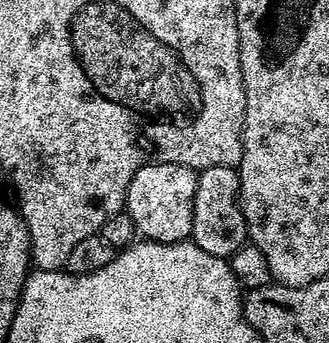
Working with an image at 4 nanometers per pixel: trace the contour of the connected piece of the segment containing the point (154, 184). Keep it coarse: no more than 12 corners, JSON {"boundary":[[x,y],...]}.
{"boundary":[[147,164],[126,211],[144,240],[191,237],[197,169]]}

